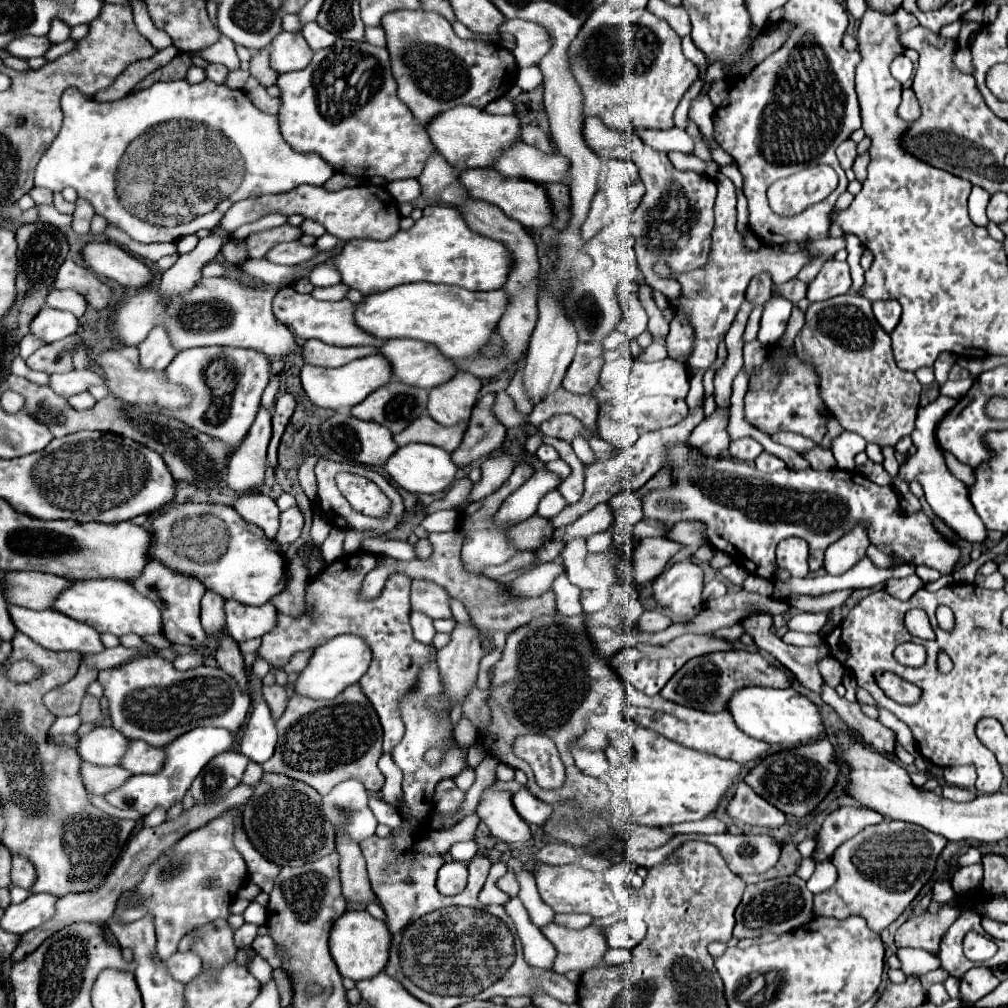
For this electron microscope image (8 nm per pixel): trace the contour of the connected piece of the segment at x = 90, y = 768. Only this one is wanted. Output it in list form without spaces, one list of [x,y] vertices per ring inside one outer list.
[[[80,763],[82,785],[88,793],[104,795],[110,789],[116,789],[122,781],[126,781],[132,773],[126,773],[122,767],[100,767],[90,763]]]

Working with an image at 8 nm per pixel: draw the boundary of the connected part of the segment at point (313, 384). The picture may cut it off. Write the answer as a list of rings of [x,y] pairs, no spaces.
[[[382,355],[354,359],[350,361],[350,365],[342,365],[342,367],[302,365],[300,371],[300,381],[308,399],[316,407],[324,407],[324,409],[350,409],[358,401],[362,401],[370,391],[378,389],[378,385],[386,385],[388,379],[390,379],[390,365],[382,361]]]

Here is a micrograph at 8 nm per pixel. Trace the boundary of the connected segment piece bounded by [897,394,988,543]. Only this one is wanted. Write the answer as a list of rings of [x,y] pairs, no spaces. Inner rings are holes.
[[[940,394],[939,397],[928,404],[925,407],[919,407],[917,412],[917,419],[915,422],[915,429],[911,433],[913,444],[918,446],[918,453],[912,455],[908,461],[900,465],[899,473],[897,477],[900,479],[906,479],[906,481],[912,481],[912,479],[918,479],[924,487],[924,497],[926,501],[930,503],[932,511],[964,541],[970,541],[970,543],[986,543],[988,535],[986,535],[986,527],[982,525],[982,519],[974,513],[974,507],[968,499],[968,489],[966,485],[956,479],[948,467],[944,465],[944,457],[940,453],[940,447],[936,440],[936,427],[937,424],[945,417],[946,413],[950,411],[957,400]]]

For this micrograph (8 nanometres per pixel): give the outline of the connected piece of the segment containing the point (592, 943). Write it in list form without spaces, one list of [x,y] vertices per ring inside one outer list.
[[[558,923],[542,927],[542,933],[556,945],[558,957],[554,961],[556,973],[568,973],[572,969],[586,971],[600,965],[598,959],[604,957],[608,945],[600,927],[590,925],[584,929],[568,929]]]

